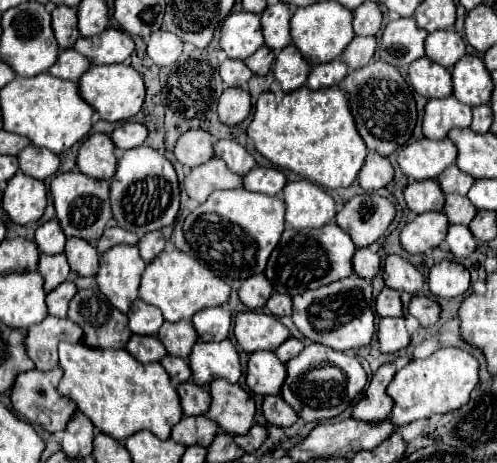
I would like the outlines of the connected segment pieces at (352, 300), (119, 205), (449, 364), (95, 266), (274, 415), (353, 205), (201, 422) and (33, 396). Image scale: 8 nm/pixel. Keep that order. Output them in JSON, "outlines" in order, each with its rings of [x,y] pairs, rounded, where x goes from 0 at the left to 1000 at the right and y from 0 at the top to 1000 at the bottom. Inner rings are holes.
{"outlines":[[[[706,592],[690,605],[666,609],[638,626],[618,626],[590,644],[590,700],[598,713],[642,743],[654,743],[678,760],[738,747],[755,721],[755,670],[751,670],[746,605]]],[[[304,315],[264,320],[247,333],[235,354],[235,371],[223,393],[223,449],[227,471],[243,492],[272,501],[280,510],[300,505],[308,497],[324,497],[352,479],[360,458],[360,393],[348,354],[324,337]]],[[[887,752],[855,778],[823,782],[811,799],[803,799],[791,812],[787,829],[779,834],[779,851],[791,864],[783,911],[795,924],[807,924],[835,907],[920,886],[924,877],[944,868],[944,851],[964,825],[960,803],[964,803],[960,778],[940,756],[924,756],[924,752]]],[[[139,514],[131,549],[143,575],[143,587],[155,596],[191,596],[199,583],[199,549],[187,527],[167,514]]],[[[557,851],[557,855],[533,855],[529,864],[529,898],[541,916],[553,920],[590,920],[598,911],[598,890]],[[569,911],[569,916],[565,916]]],[[[734,415],[734,419],[718,419],[710,423],[702,436],[694,436],[690,454],[674,467],[678,484],[710,514],[718,536],[734,536],[746,531],[751,523],[759,523],[775,497],[783,492],[783,484],[795,471],[795,441],[771,423],[763,423],[759,415]]],[[[368,898],[360,916],[348,920],[344,946],[372,963],[421,963],[437,942],[441,920],[412,898]]],[[[123,790],[99,799],[99,803],[82,803],[82,799],[54,799],[54,803],[42,803],[30,821],[30,834],[26,834],[26,847],[22,847],[22,868],[26,868],[26,881],[46,898],[54,903],[62,916],[74,916],[82,924],[91,924],[95,933],[123,933],[131,929],[139,903],[147,898],[147,890],[155,886],[151,868],[143,860],[131,860],[119,842],[115,842],[115,829],[123,821]]]]}

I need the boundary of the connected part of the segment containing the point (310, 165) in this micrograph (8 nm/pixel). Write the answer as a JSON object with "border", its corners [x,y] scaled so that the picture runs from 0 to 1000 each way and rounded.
{"border":[[[610,186],[594,199],[577,199],[565,216],[557,216],[549,199],[529,199],[513,225],[497,294],[509,302],[517,328],[557,363],[590,367],[650,406],[706,402],[738,337],[738,315],[718,289],[698,203],[682,186],[646,194]]]}

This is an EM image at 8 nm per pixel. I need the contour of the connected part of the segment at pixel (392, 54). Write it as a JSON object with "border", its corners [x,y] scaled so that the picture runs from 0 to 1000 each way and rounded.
{"border":[[[835,39],[787,43],[767,78],[763,125],[795,147],[823,143],[831,130],[855,121],[851,108],[855,82],[859,69],[839,56]]]}

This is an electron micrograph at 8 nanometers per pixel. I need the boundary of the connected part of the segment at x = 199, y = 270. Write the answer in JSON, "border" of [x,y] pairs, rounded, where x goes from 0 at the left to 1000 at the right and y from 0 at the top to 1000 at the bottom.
{"border":[[[328,540],[304,570],[296,570],[284,618],[280,618],[280,644],[296,657],[316,661],[328,674],[328,687],[340,695],[360,695],[368,687],[384,687],[392,674],[421,665],[421,661],[445,661],[461,648],[461,613],[449,609],[441,596],[433,596],[416,575],[408,575],[396,557],[364,544],[364,540]]]}

